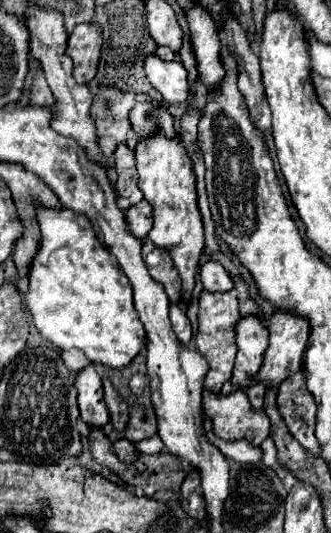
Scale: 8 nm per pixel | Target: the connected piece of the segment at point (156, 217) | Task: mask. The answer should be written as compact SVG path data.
M157 134L139 142L135 148L135 158L139 172L139 188L145 194L145 200L153 206L153 228L149 232L149 240L171 254L181 278L181 302L189 306L199 266L199 254L203 252L203 222L197 208L191 158L187 156L181 140L171 142L169 138L165 138L165 134Z

